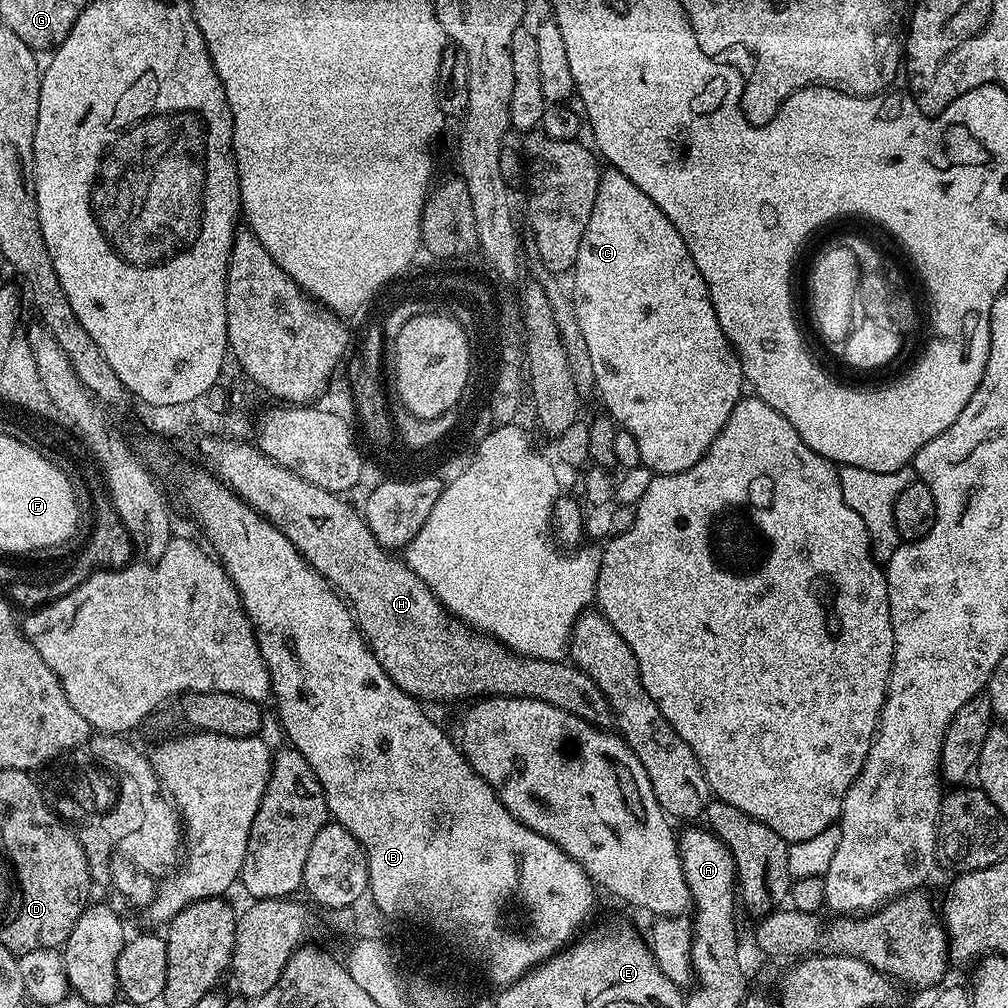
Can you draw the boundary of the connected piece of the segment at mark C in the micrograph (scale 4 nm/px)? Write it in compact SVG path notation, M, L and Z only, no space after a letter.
M615 170L605 171L600 177L598 194L594 198L594 210L590 214L586 234L582 234L582 246L578 246L578 258L572 278L570 291L574 314L578 320L578 327L582 330L586 350L590 354L590 366L594 366L596 392L608 407L605 408L607 415L611 416L619 427L634 434L634 442L638 442L641 465L651 468L653 473L690 470L690 466L694 466L704 457L714 438L726 426L734 406L742 398L743 392L740 391L745 391L746 381L740 359L737 358L736 351L732 349L731 342L718 322L718 314L714 314L708 287L702 274L698 274L698 266L694 266L694 258L690 258L690 250L686 250L686 242L682 242L682 234L674 230L670 218L666 218L666 214L662 214L656 203L646 198L646 194L642 194L642 190L638 190L638 186L630 182L630 178Z

